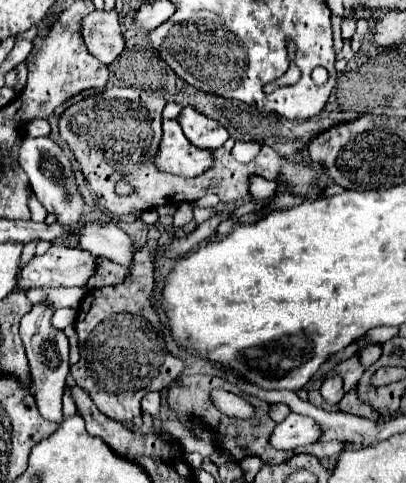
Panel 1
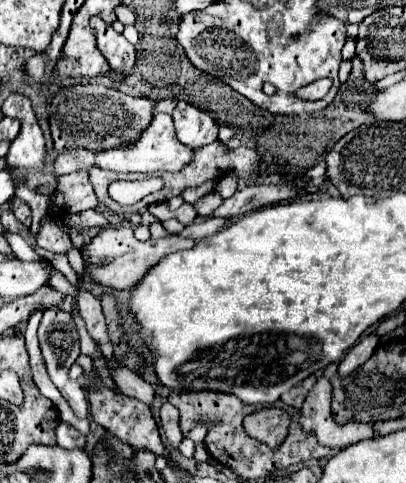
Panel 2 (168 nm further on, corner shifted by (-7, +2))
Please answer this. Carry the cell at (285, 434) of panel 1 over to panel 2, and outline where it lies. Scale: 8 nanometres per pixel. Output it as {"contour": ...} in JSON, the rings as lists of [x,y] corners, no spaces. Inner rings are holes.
{"contour":[[[320,376],[300,410],[300,428],[312,434],[318,444],[328,448],[344,448],[364,438],[372,438],[372,424],[348,422],[338,424],[330,412],[330,382]]]}

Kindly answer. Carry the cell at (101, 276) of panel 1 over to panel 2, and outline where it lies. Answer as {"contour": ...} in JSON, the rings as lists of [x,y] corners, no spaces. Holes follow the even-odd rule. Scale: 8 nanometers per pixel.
{"contour":[[[44,216],[40,222],[40,234],[38,234],[38,246],[44,250],[50,250],[54,254],[66,254],[74,248],[72,240],[68,234],[64,234],[64,230],[56,228],[54,218]]]}

